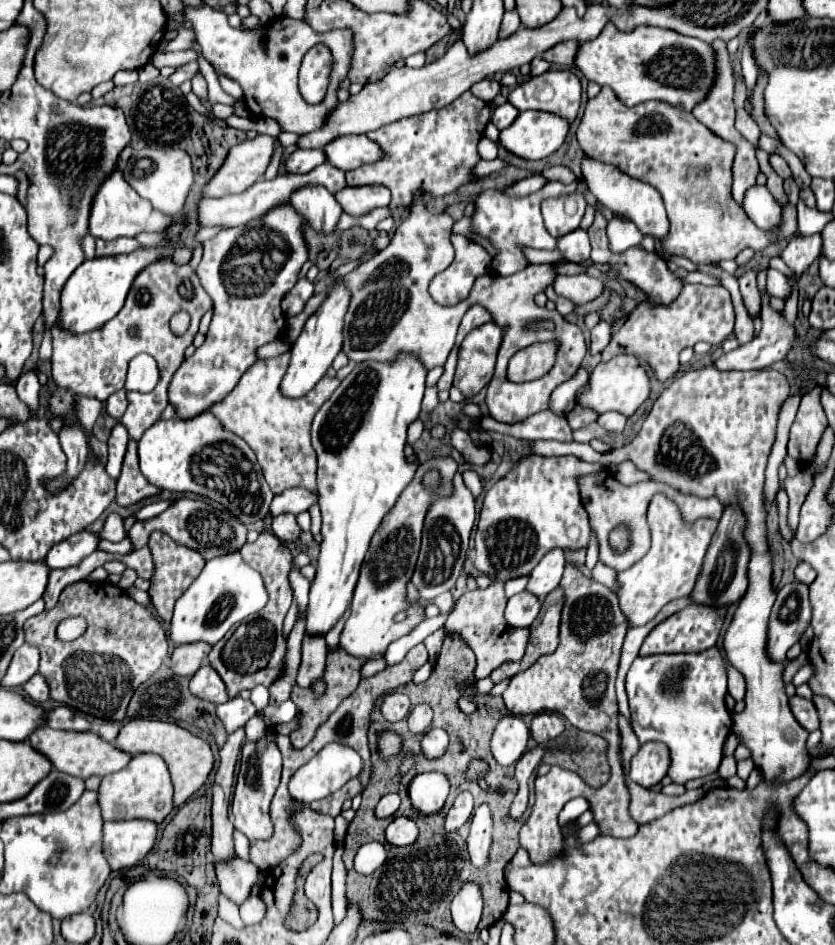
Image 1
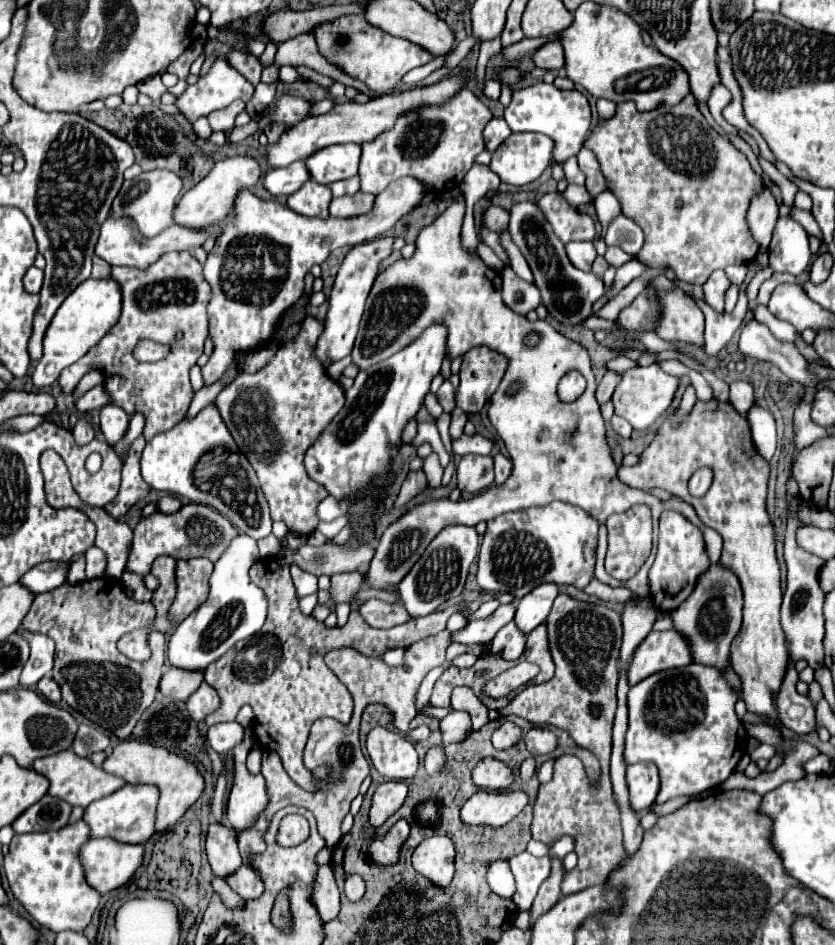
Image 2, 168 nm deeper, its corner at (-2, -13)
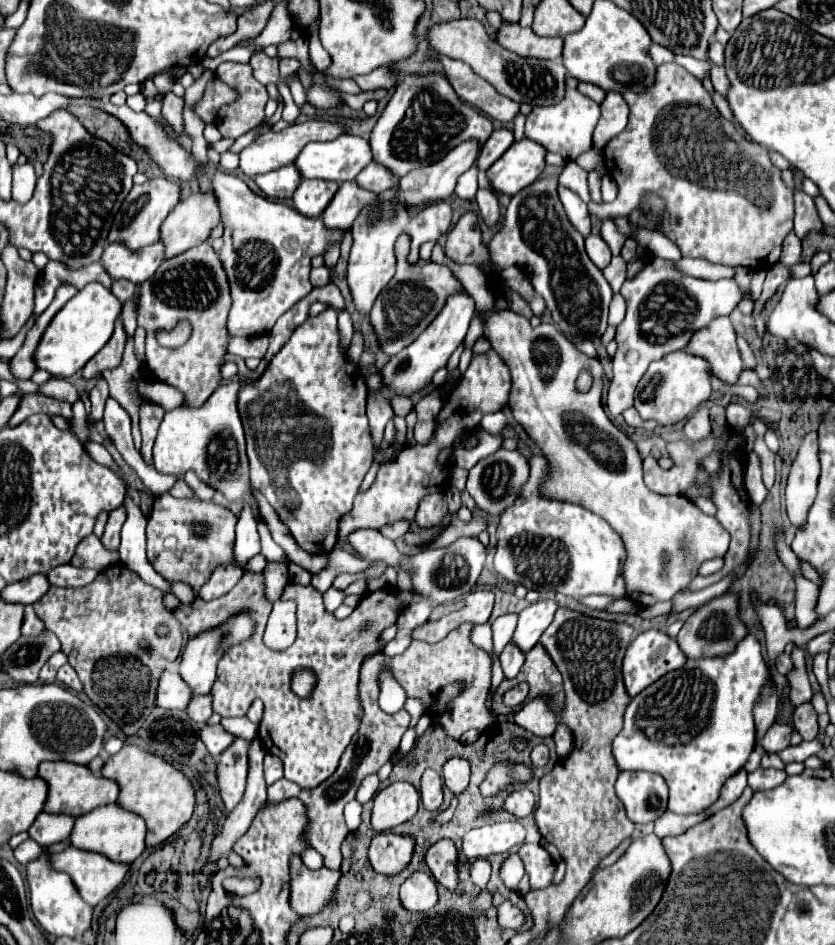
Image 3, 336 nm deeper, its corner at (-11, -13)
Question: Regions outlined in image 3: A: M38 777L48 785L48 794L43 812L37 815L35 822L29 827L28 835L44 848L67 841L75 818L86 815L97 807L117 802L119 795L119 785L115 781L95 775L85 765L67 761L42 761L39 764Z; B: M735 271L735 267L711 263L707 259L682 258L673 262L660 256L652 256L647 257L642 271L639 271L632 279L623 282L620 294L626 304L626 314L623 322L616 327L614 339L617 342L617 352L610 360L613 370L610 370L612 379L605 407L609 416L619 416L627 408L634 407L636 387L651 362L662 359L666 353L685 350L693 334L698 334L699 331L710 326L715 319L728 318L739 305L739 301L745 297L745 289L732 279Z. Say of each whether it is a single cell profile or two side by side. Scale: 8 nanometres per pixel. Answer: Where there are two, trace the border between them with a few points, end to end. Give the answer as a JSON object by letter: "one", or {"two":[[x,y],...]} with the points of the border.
{"A":{"two":[[43,812],[68,814],[74,818]]},"B":{"two":[[675,262],[687,274],[698,278],[731,278]]}}

